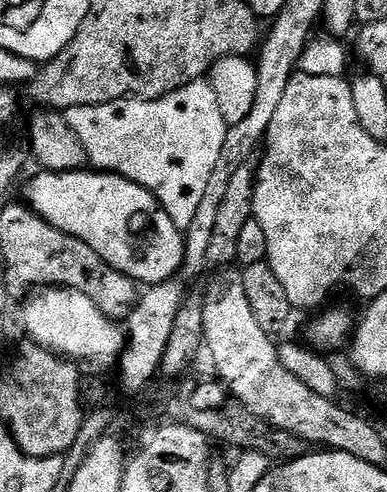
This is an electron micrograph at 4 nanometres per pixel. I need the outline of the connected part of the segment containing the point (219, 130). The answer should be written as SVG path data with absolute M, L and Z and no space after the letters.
M210 81L190 82L185 88L167 94L164 98L122 98L116 102L101 104L100 106L74 106L65 113L69 128L73 128L73 132L77 132L77 136L87 153L87 161L94 169L108 174L120 174L122 178L128 178L137 184L141 184L163 205L165 212L169 212L173 224L177 224L179 230L185 232L189 228L189 224L193 224L193 216L197 216L197 208L201 208L201 200L205 197L205 188L209 184L209 176L213 176L213 168L217 165L217 159L221 157L221 147L225 145L228 127L225 116L221 116L221 104L217 104L217 92L213 92Z

